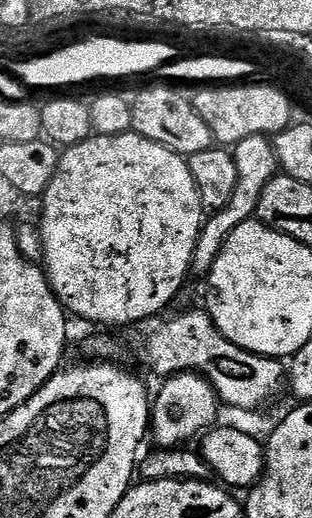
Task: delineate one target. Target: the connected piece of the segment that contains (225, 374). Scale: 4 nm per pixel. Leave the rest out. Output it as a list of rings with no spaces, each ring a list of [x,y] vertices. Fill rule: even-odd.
[[[204,308],[189,309],[186,313],[169,316],[148,317],[146,321],[138,321],[131,329],[134,347],[145,356],[145,365],[155,376],[168,379],[176,373],[200,373],[217,392],[218,402],[222,406],[230,405],[233,409],[257,409],[267,404],[280,391],[281,385],[283,389],[287,381],[286,366],[278,358],[264,357],[231,343],[213,326],[213,320]]]

